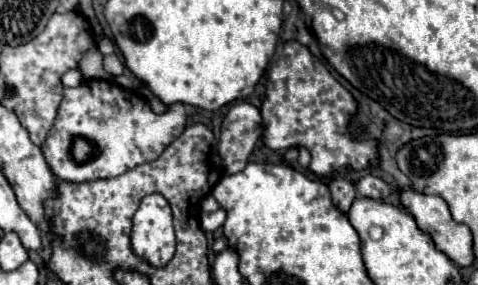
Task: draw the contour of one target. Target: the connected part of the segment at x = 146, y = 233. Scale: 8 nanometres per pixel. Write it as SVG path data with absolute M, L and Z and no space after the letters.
M151 194L141 200L141 206L133 216L131 248L141 260L155 268L171 262L176 236L171 224L171 208L161 194Z

